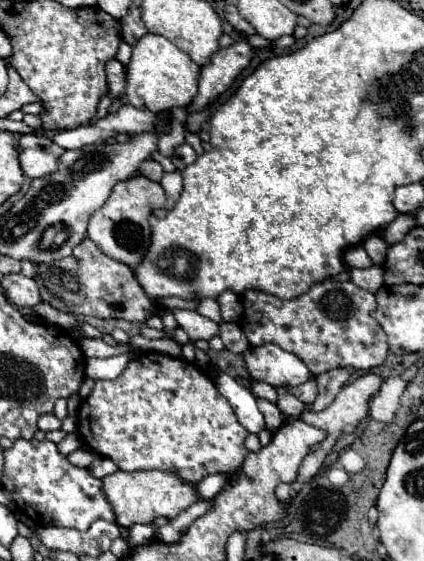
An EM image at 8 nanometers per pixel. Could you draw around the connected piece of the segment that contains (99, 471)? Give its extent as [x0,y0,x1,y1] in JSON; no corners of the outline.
[87,457,117,479]

